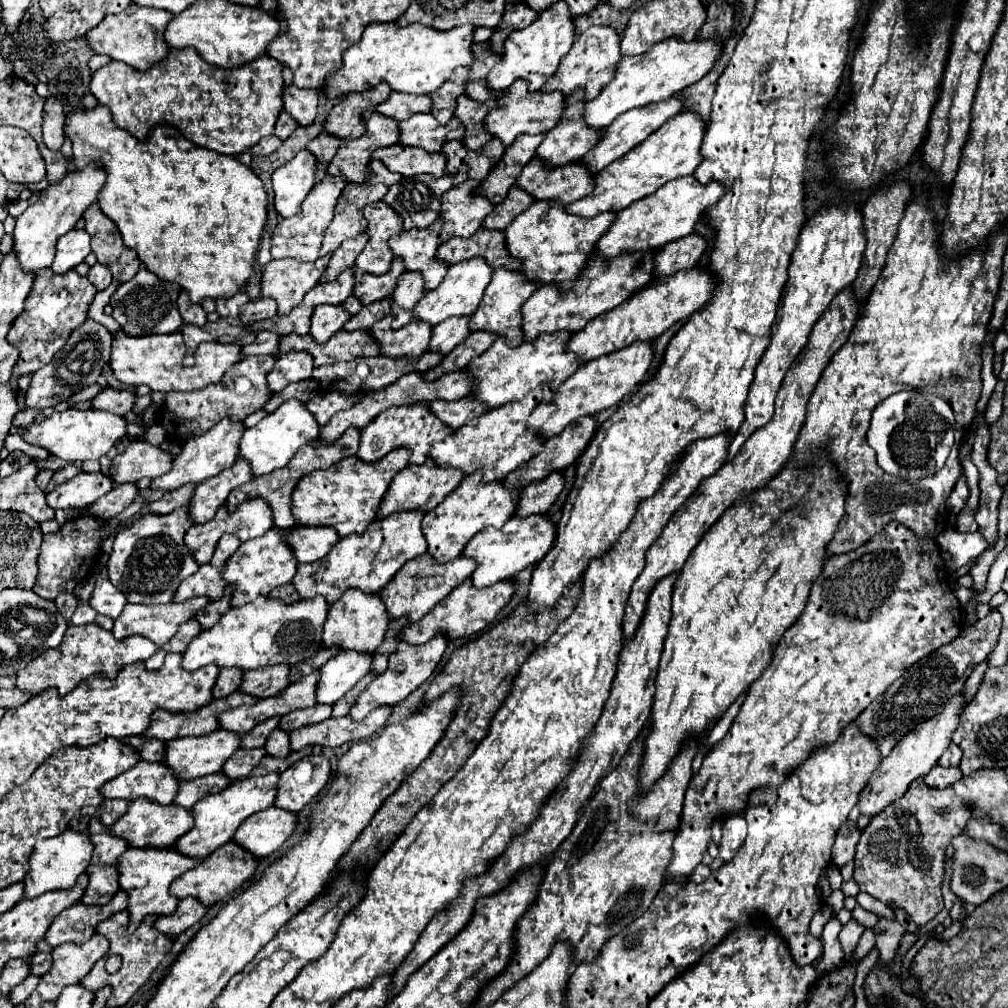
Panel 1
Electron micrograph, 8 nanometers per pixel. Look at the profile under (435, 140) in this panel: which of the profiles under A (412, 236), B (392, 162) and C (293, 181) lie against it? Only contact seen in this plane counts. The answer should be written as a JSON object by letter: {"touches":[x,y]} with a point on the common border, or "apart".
{"A":"apart","B":{"touches":[418,147]},"C":"apart"}

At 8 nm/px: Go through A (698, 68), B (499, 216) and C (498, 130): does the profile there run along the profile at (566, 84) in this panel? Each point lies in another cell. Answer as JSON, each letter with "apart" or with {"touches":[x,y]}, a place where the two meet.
{"A":{"touches":[606,83]},"B":"apart","C":{"touches":[554,90]}}

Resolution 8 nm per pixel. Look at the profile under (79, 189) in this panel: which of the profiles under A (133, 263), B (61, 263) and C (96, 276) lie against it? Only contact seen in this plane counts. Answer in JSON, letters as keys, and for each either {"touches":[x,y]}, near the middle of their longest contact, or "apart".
{"A":{"touches":[87,208]},"B":{"touches":[57,242]},"C":"apart"}

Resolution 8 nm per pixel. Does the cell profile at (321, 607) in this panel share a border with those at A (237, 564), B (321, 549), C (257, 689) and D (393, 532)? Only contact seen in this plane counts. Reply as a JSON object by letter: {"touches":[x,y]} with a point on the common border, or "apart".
{"A":{"touches":[250,601]},"B":"apart","C":{"touches":[269,665]},"D":{"touches":[315,596]}}

